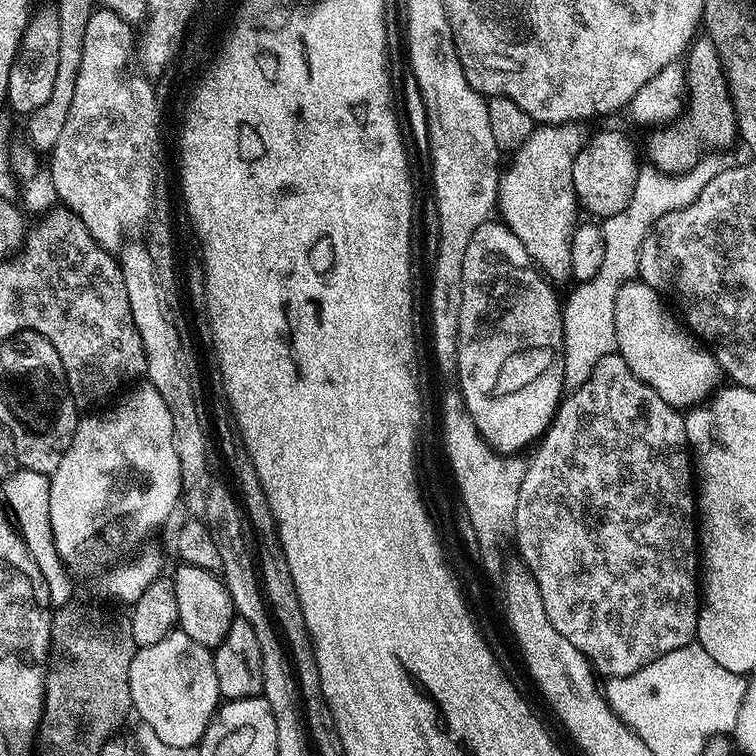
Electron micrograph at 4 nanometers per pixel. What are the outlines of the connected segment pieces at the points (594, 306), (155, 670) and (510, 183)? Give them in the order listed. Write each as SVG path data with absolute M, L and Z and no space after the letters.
M705 158L688 172L681 176L670 176L659 172L651 166L641 167L638 178L634 182L634 194L626 206L618 214L607 217L603 221L602 231L605 244L605 254L602 266L592 280L577 283L572 293L562 300L564 313L564 383L569 389L580 388L586 378L594 370L594 366L603 356L611 356L617 351L616 326L614 324L614 306L618 298L618 290L629 280L638 276L638 254L646 234L666 214L674 210L682 210L682 206L690 206L698 194L717 176L725 161L720 158Z
M181 630L169 632L166 638L162 638L162 642L154 642L154 646L136 649L134 662L130 662L130 694L135 715L140 715L139 719L148 724L150 730L154 730L154 734L166 742L166 746L183 748L196 748L199 745L208 723L222 703L210 648L200 645Z
M541 124L536 126L533 132L530 134L528 140L519 149L514 152L511 157L512 165L505 167L503 169L502 175L500 177L500 194L498 197L498 212L501 212L503 223L508 225L510 231L512 231L515 236L520 239L522 246L526 246L526 250L530 255L532 255L533 261L545 273L552 274L555 268L562 268L562 270L568 270L571 266L570 264L570 246L572 232L574 225L577 223L578 218L576 218L576 212L578 213L578 201L576 199L576 191L574 190L574 184L572 182L572 167L574 166L574 158L580 153L580 146L582 143L582 135L580 136L579 127L576 124Z

